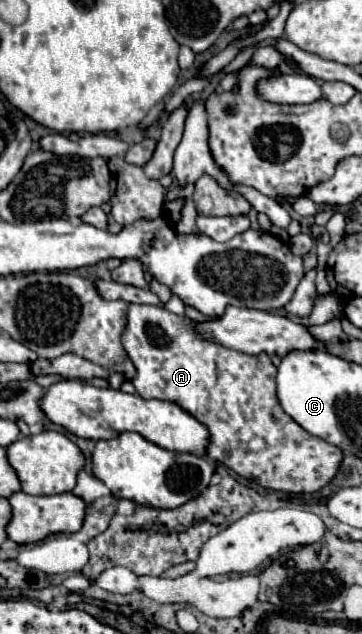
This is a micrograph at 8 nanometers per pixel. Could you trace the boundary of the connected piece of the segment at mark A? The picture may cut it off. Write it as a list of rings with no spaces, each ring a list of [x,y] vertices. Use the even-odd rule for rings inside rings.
[[[131,305],[127,319],[129,323],[123,333],[123,347],[137,369],[137,377],[133,379],[137,393],[143,399],[173,401],[207,425],[211,433],[211,443],[207,449],[209,459],[227,465],[245,479],[255,479],[265,489],[295,495],[315,493],[337,475],[343,459],[341,449],[307,433],[281,409],[275,395],[277,367],[271,363],[267,353],[245,355],[213,341],[203,341],[197,337],[193,323],[187,317],[169,313],[159,305]]]

